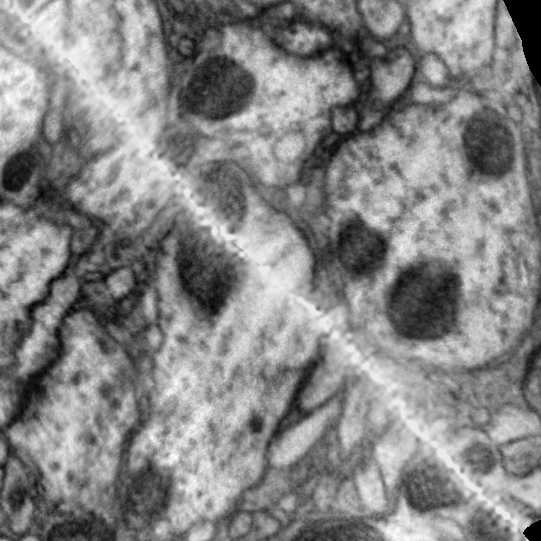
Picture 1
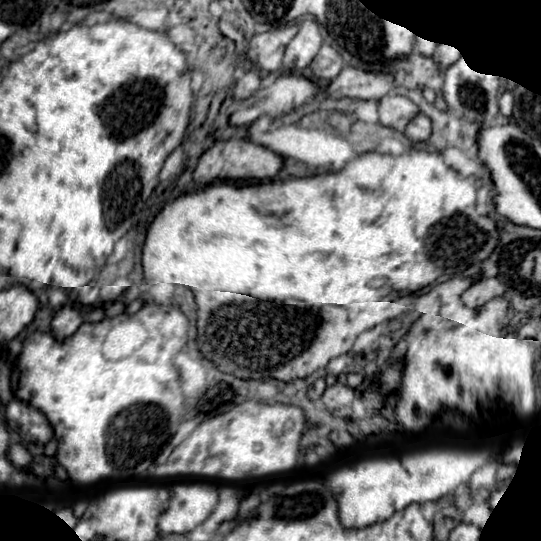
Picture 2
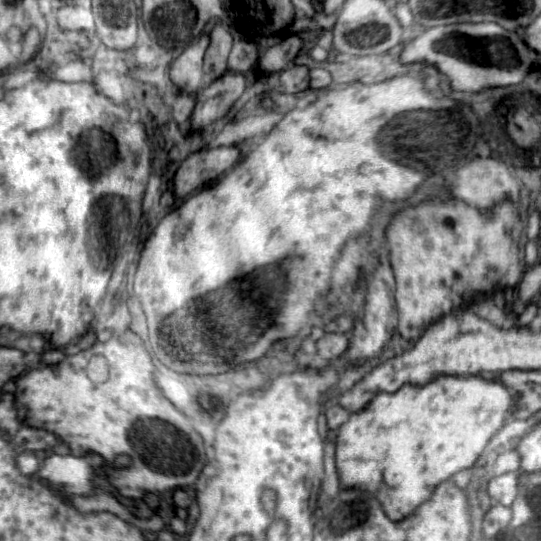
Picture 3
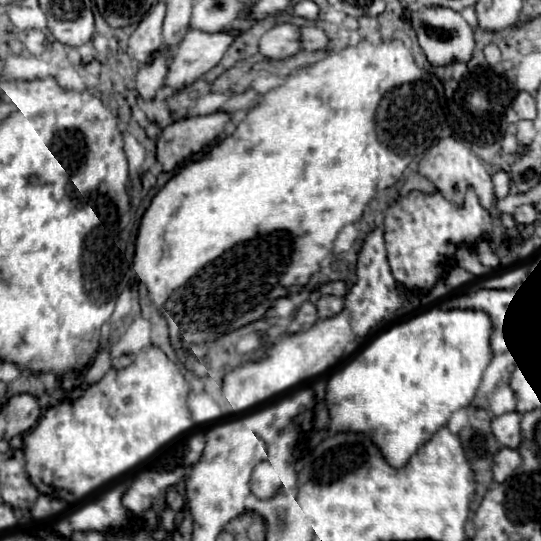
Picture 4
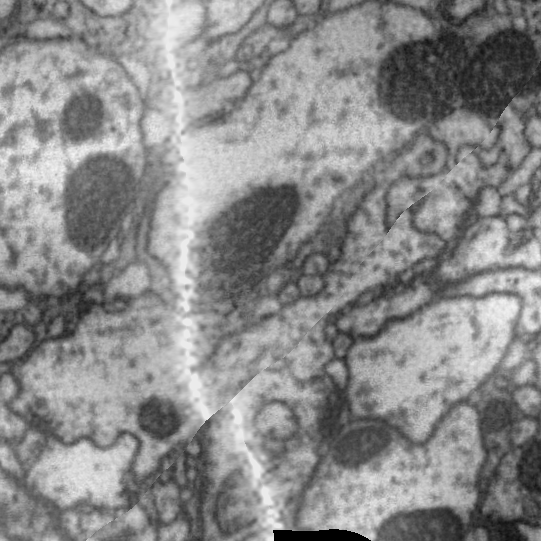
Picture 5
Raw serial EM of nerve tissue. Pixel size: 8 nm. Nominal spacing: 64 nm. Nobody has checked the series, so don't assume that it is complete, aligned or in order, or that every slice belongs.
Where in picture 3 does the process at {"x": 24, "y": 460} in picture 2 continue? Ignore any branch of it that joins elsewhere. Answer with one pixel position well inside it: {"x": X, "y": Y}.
{"x": 28, "y": 463}

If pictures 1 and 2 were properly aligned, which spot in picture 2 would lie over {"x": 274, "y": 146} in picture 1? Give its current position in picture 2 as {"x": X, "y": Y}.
{"x": 143, "y": 345}

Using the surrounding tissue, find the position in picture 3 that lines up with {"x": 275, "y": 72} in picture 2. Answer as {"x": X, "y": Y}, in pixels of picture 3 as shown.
{"x": 198, "y": 90}

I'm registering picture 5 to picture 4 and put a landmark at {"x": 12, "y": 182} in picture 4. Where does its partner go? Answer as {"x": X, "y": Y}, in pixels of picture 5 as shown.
{"x": 1, "y": 118}

